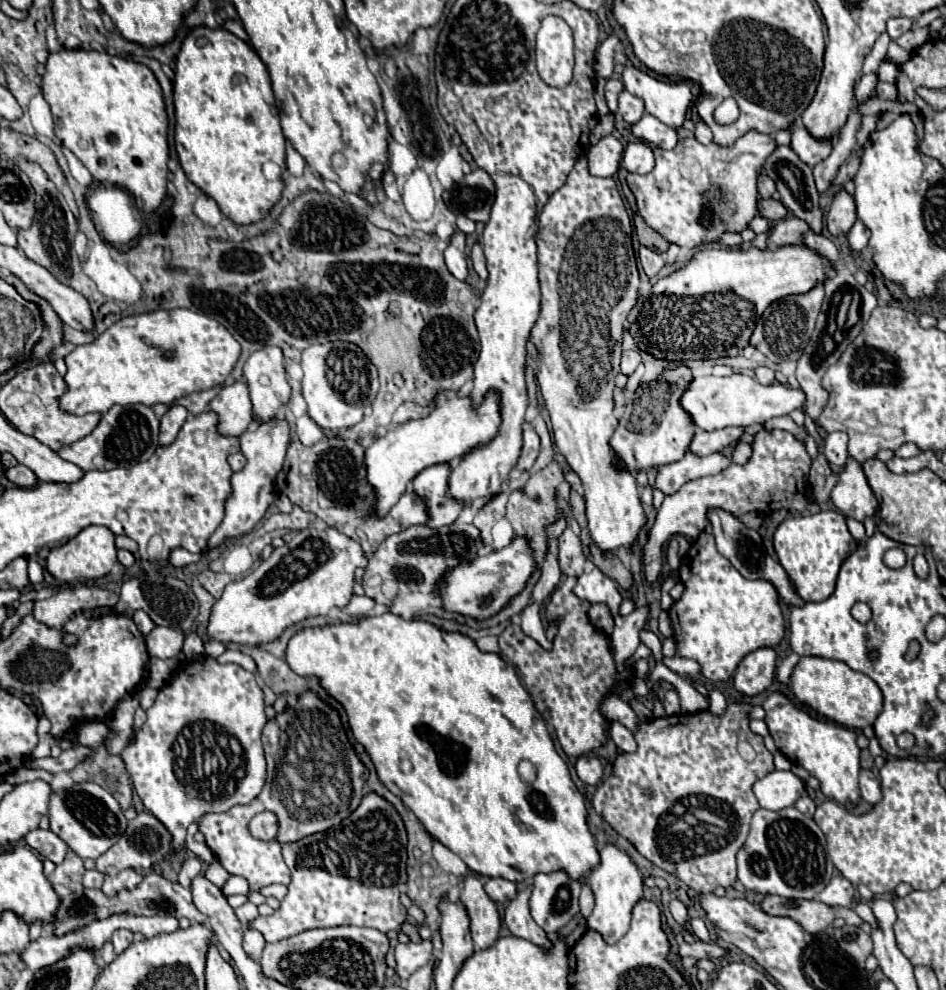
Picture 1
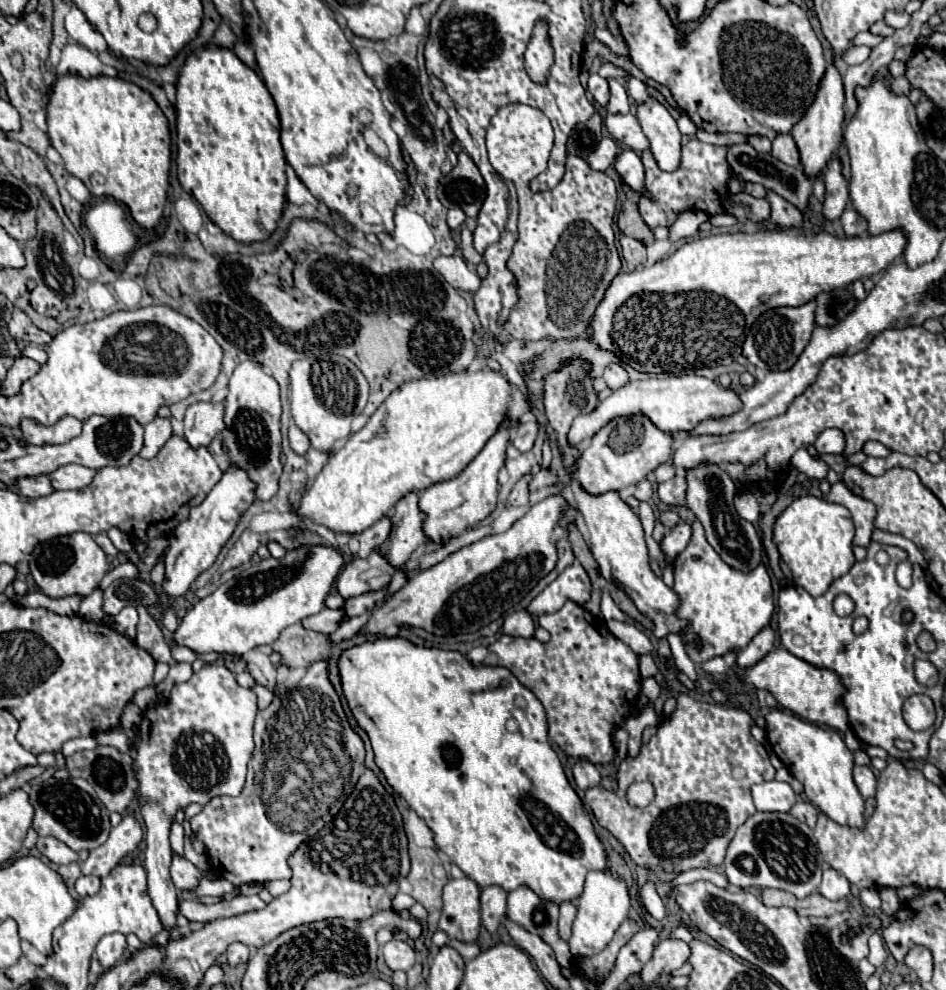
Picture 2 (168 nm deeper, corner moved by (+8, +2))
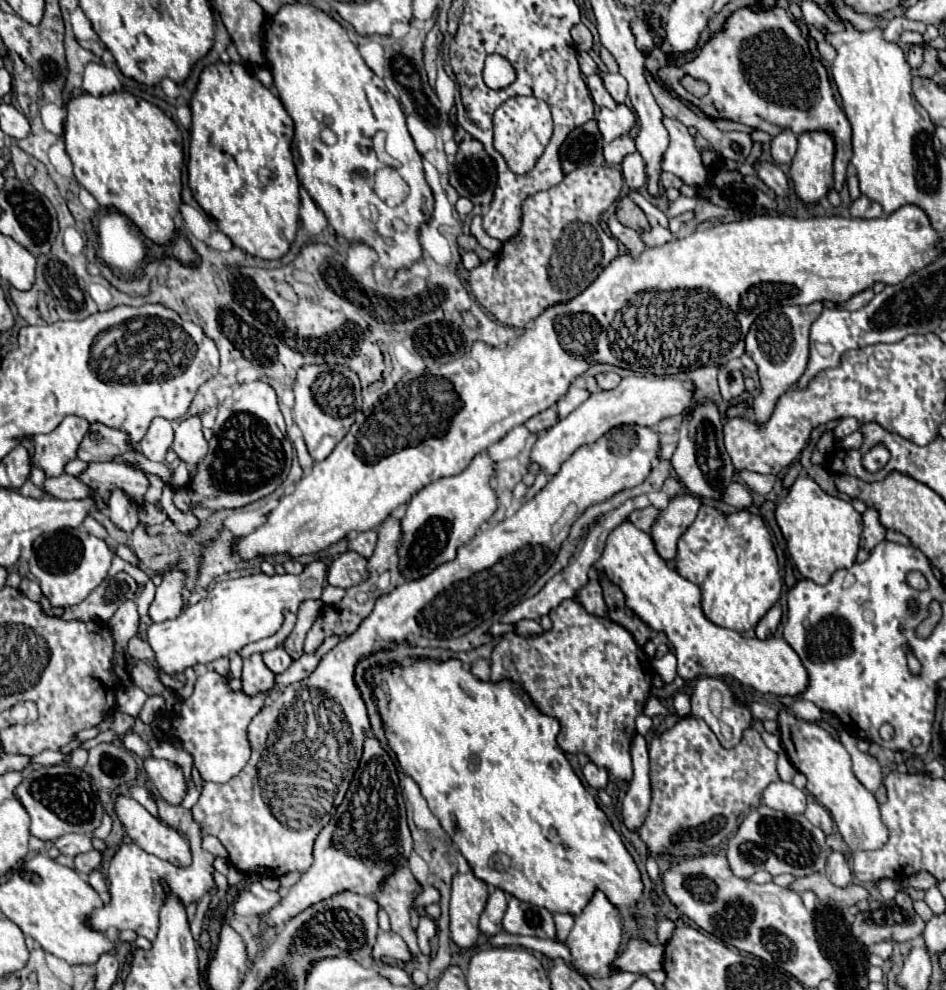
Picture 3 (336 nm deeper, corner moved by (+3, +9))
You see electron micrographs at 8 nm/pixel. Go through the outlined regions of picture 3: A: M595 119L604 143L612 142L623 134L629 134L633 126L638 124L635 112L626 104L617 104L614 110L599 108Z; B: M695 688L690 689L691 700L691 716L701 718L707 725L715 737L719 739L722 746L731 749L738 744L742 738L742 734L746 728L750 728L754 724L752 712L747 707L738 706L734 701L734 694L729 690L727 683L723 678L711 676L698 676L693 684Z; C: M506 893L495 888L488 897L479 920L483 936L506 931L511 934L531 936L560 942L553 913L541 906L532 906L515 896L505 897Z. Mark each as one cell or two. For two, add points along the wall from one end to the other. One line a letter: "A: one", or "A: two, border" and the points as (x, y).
A: one
B: one
C: two, border (508, 901), (501, 921), (504, 930)

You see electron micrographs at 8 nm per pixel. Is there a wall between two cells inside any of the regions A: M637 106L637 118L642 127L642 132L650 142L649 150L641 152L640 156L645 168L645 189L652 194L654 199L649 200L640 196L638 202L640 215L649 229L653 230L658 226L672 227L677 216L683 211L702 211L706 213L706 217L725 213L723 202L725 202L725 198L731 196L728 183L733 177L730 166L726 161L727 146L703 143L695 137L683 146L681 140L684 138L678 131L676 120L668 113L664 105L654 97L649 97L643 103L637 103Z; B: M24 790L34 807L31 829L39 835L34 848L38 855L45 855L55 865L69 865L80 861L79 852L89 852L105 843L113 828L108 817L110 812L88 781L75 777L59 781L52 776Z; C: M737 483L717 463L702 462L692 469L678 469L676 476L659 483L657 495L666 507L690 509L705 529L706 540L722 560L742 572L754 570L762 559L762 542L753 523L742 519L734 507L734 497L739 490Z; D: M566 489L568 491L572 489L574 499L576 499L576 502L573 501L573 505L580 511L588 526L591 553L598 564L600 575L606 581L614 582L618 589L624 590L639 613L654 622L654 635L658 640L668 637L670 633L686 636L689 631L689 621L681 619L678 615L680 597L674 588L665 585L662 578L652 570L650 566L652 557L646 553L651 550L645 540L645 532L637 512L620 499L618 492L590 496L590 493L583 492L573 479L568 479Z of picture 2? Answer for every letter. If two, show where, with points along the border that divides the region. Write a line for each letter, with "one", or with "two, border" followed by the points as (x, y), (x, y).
A: two, border (682, 145), (680, 148), (680, 162), (672, 171), (660, 169), (655, 164), (649, 149)
B: two, border (39, 836), (54, 836), (78, 852)
C: two, border (684, 471), (686, 485), (685, 506)
D: one

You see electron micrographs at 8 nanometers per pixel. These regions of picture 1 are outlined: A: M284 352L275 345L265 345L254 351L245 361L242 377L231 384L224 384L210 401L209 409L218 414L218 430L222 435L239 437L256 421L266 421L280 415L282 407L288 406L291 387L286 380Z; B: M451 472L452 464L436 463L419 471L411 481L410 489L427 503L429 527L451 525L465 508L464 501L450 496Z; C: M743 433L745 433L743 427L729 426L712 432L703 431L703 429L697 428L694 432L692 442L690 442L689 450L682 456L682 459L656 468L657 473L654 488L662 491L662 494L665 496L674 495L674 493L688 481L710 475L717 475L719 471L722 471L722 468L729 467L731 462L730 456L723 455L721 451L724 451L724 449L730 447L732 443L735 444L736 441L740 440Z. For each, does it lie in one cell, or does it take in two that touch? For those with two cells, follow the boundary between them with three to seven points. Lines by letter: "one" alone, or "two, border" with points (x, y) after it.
A: two, border (242, 376), (248, 387), (249, 399), (256, 420)
B: one
C: two, border (688, 452), (699, 457), (713, 452), (720, 453)

